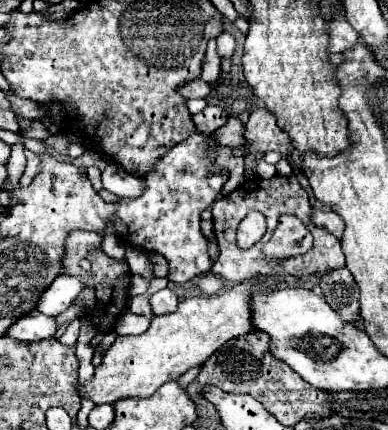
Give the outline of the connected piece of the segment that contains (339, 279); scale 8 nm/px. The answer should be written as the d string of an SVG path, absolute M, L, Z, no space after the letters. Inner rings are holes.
M346 267L332 269L320 277L320 287L326 303L340 315L346 323L358 321L358 287Z

